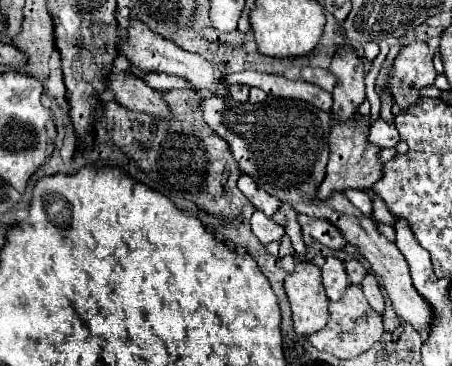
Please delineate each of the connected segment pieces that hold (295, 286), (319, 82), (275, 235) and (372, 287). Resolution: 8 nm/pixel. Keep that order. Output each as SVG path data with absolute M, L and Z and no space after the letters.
M298 262L284 282L292 308L292 320L298 336L310 336L328 322L328 298L322 286L320 268L310 262Z
M306 66L306 68L302 68L300 78L302 78L302 80L308 80L308 82L314 82L316 86L320 86L320 88L324 88L324 90L328 90L328 92L332 92L332 88L334 88L334 84L336 84L332 72L322 70L322 68L310 68L310 66Z
M258 210L250 218L250 226L252 226L252 232L258 236L258 240L264 246L270 242L278 242L284 236L284 228L280 224L274 224L272 218L268 218L266 214L262 214Z
M366 274L364 280L362 280L362 290L364 290L364 296L366 300L370 302L370 306L382 314L384 310L384 298L380 294L380 288L378 288L378 280L374 274Z

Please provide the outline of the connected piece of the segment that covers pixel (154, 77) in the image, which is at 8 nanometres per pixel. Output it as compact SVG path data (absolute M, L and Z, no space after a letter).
M146 74L144 82L150 84L150 88L154 90L170 90L170 88L186 88L190 86L190 82L184 82L182 78L176 76L162 76L162 74Z

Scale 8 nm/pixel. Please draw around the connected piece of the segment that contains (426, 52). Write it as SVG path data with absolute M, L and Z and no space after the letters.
M420 40L410 42L408 46L404 46L400 50L400 54L394 60L394 102L400 104L402 110L406 110L410 104L414 104L420 98L418 90L422 86L430 86L434 82L434 78L436 78L436 70L432 64L432 52L430 52L428 44L420 42Z

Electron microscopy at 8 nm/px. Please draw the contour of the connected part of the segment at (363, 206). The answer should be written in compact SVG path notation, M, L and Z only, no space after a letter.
M346 190L346 198L364 214L364 216L372 216L372 204L366 192L360 190Z

